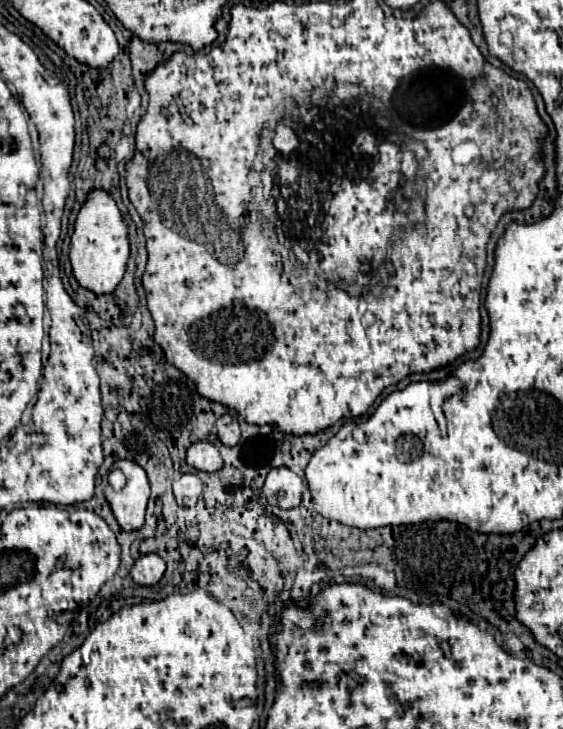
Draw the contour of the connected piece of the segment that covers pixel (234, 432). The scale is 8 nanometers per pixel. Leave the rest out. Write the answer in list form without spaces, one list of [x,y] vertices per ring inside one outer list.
[[[223,415],[217,421],[217,437],[223,445],[235,447],[239,443],[239,423],[231,415]]]

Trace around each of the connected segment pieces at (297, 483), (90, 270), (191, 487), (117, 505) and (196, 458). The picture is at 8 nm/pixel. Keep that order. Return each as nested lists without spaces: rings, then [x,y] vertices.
[[[287,467],[271,469],[263,485],[263,493],[267,501],[281,509],[293,509],[301,505],[301,491],[303,491],[301,477]]]
[[[101,189],[89,193],[87,201],[83,203],[75,231],[71,237],[71,251],[69,259],[73,265],[73,275],[77,283],[97,295],[113,293],[119,281],[123,279],[125,265],[129,259],[129,239],[127,239],[127,225],[113,201],[113,197]]]
[[[179,475],[173,481],[173,495],[177,499],[177,505],[191,507],[201,499],[203,483],[197,475]]]
[[[117,461],[115,469],[123,471],[127,483],[121,491],[105,487],[105,497],[123,531],[137,531],[145,523],[145,509],[149,501],[149,481],[145,471],[133,461]]]
[[[199,441],[187,449],[187,465],[197,471],[219,471],[223,467],[223,459],[215,445]]]

